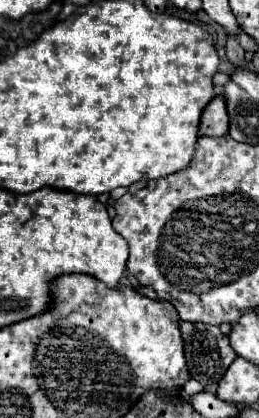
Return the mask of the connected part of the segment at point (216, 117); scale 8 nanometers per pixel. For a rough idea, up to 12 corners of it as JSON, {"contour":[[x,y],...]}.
{"contour":[[214,97],[202,113],[200,135],[224,137],[230,131],[226,99]]}

